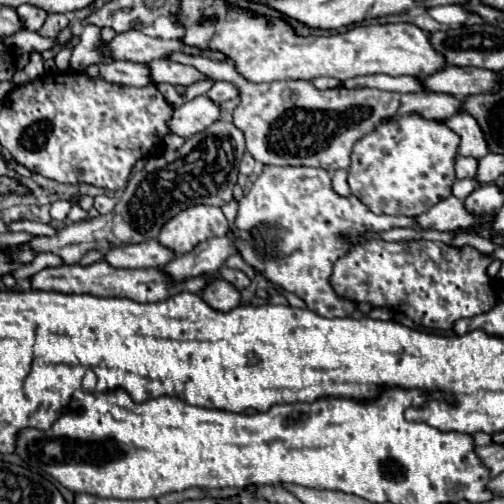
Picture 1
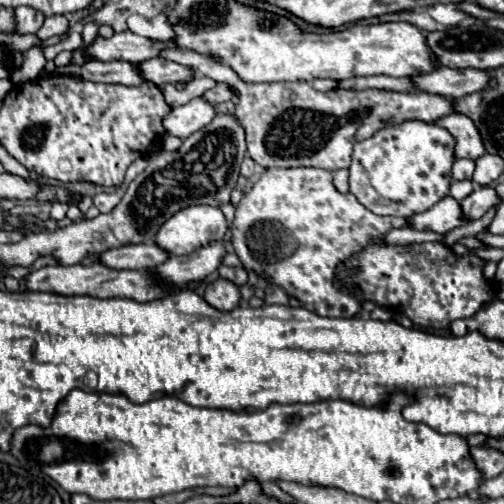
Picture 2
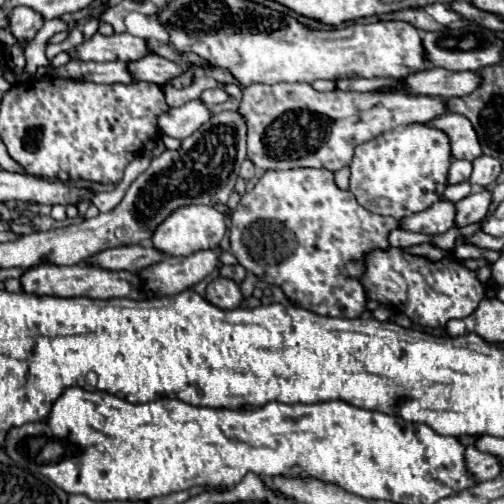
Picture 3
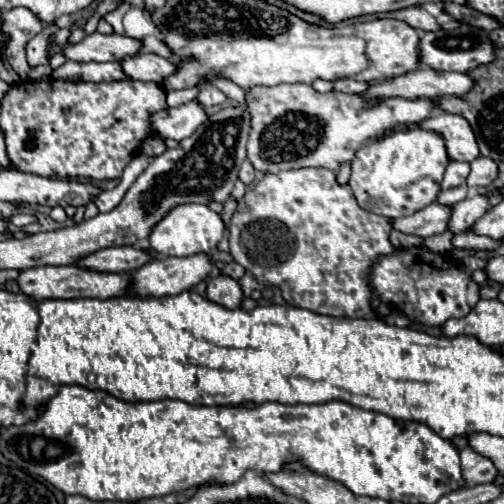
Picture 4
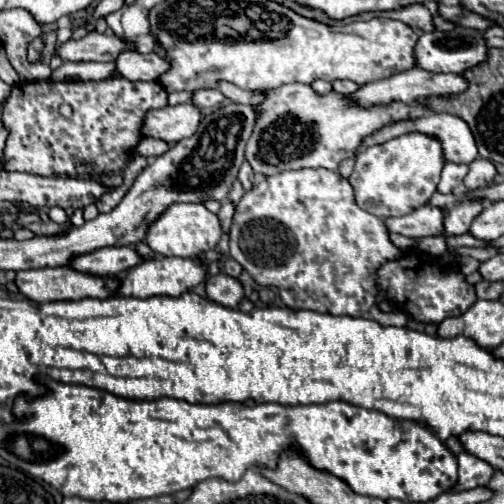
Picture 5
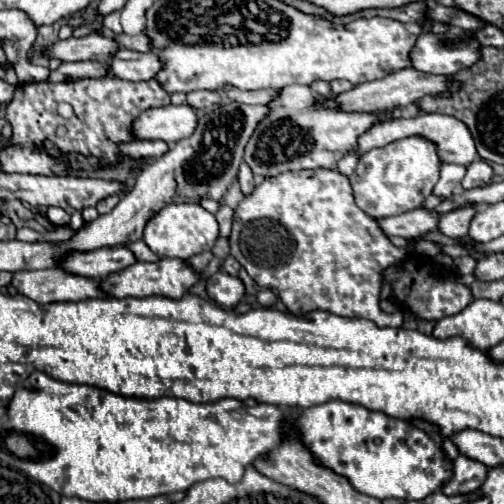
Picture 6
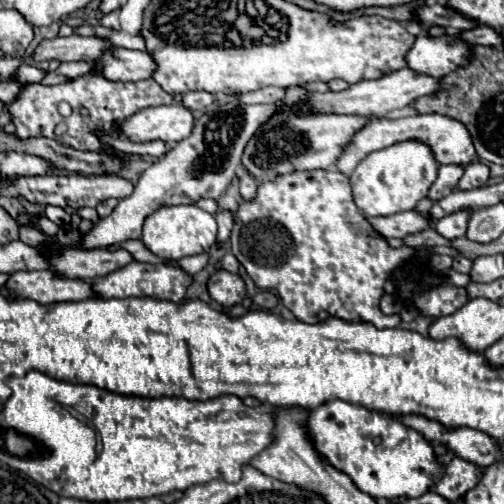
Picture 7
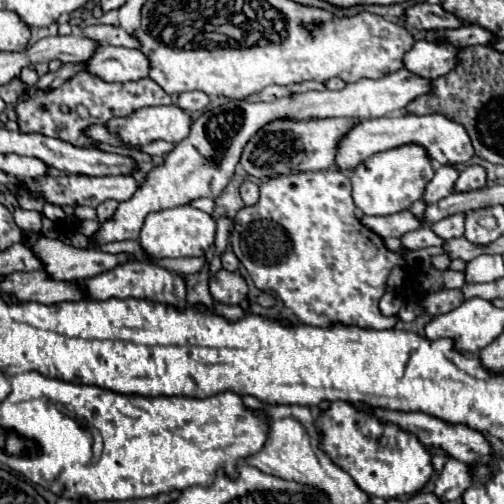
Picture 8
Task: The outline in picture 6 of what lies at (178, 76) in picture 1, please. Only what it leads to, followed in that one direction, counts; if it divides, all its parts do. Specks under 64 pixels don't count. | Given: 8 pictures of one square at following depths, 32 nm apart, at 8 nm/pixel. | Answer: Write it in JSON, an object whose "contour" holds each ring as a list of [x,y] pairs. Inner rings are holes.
{"contour":[[[120,48],[120,52],[116,52],[116,56],[112,56],[108,60],[106,76],[130,80],[130,82],[152,80],[160,72],[160,68],[162,68],[162,64],[154,52],[142,54],[142,52]]]}

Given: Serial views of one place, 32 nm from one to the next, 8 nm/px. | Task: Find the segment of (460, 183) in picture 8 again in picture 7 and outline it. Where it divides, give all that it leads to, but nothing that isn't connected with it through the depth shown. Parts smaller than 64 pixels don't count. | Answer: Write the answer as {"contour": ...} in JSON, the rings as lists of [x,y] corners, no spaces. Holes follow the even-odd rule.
{"contour":[[[472,162],[464,168],[464,176],[458,180],[458,188],[460,190],[472,190],[472,188],[480,188],[486,186],[490,178],[490,172],[484,164],[480,162]]]}

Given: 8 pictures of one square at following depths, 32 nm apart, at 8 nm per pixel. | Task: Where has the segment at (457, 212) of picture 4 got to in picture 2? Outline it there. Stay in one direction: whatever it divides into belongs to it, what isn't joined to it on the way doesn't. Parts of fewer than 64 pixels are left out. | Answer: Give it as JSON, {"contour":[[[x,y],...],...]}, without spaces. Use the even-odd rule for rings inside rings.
{"contour":[[[482,186],[478,190],[474,190],[470,196],[466,196],[460,202],[460,210],[462,210],[462,218],[464,220],[478,220],[482,218],[492,206],[496,206],[500,200],[494,192],[494,188],[490,186]]]}

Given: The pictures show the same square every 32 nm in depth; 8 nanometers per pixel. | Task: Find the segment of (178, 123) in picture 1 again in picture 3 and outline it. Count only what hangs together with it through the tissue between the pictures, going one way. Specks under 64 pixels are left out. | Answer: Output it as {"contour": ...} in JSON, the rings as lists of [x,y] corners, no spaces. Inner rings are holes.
{"contour":[[[192,100],[184,106],[170,108],[168,112],[162,112],[158,116],[160,132],[164,136],[176,138],[176,140],[188,138],[192,132],[196,132],[208,120],[210,120],[210,110],[204,106],[202,100]]]}

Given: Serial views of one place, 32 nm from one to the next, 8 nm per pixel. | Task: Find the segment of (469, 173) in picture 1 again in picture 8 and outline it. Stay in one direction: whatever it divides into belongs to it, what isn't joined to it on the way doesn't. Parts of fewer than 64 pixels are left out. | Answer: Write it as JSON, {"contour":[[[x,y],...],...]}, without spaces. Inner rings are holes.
{"contour":[[[440,166],[440,168],[436,168],[432,180],[426,184],[422,200],[426,204],[436,204],[438,200],[442,200],[444,196],[448,196],[454,190],[456,178],[458,178],[458,170],[454,170],[452,166]]]}

